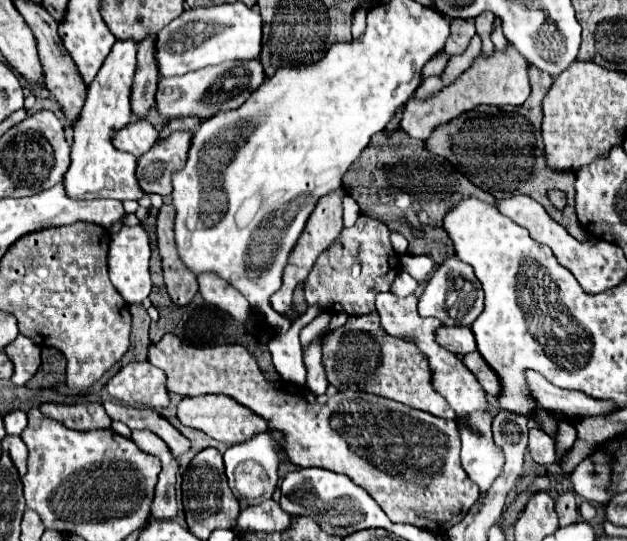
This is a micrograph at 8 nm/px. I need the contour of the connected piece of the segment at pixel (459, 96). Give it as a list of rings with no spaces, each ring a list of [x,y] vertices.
[[[509,47],[507,51],[495,51],[493,57],[485,59],[479,55],[471,69],[467,69],[455,83],[445,87],[441,93],[427,101],[409,99],[405,103],[405,113],[401,119],[401,129],[405,129],[415,139],[427,139],[439,123],[447,123],[459,113],[473,109],[479,103],[485,105],[521,105],[529,97],[529,79],[527,79],[527,61]]]

